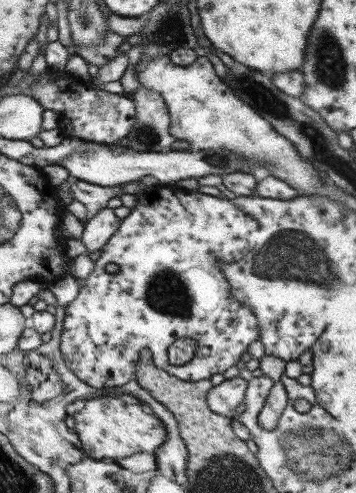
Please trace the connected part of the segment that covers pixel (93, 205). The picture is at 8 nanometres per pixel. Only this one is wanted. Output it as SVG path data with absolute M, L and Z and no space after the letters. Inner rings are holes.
M72 175L67 180L70 183L73 200L86 206L86 221L98 214L98 211L107 207L109 200L122 196L124 190L121 185L102 186L94 184Z

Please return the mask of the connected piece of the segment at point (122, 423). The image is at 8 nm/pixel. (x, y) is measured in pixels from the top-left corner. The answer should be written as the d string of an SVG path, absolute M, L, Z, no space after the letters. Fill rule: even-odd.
M112 396L86 399L81 412L74 414L74 432L82 440L82 449L87 456L102 458L128 458L138 452L154 454L168 438L166 427L154 414L142 404L126 404L122 399Z

